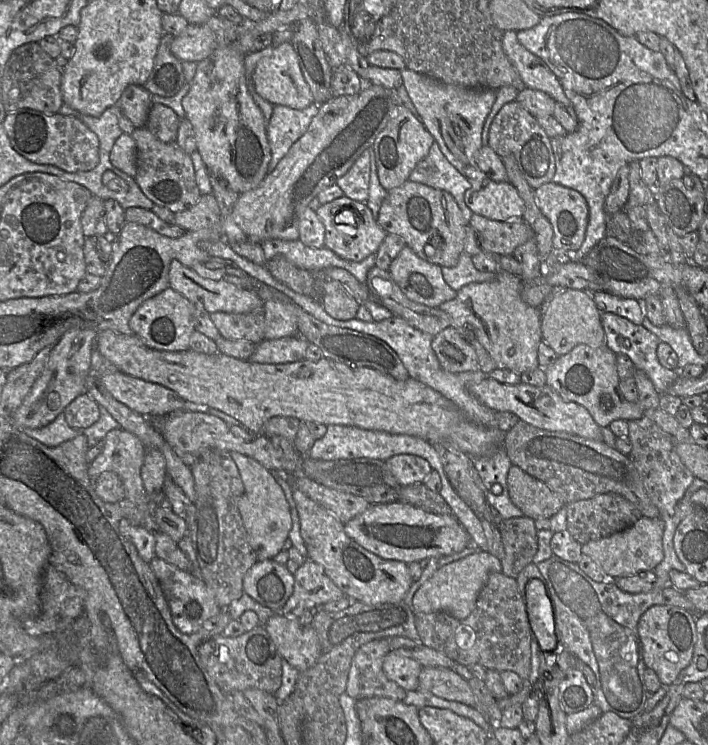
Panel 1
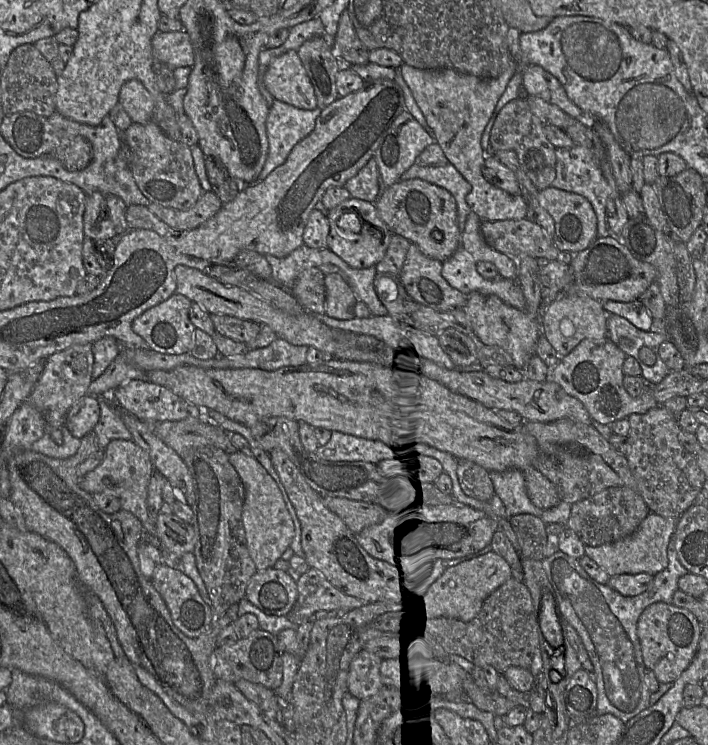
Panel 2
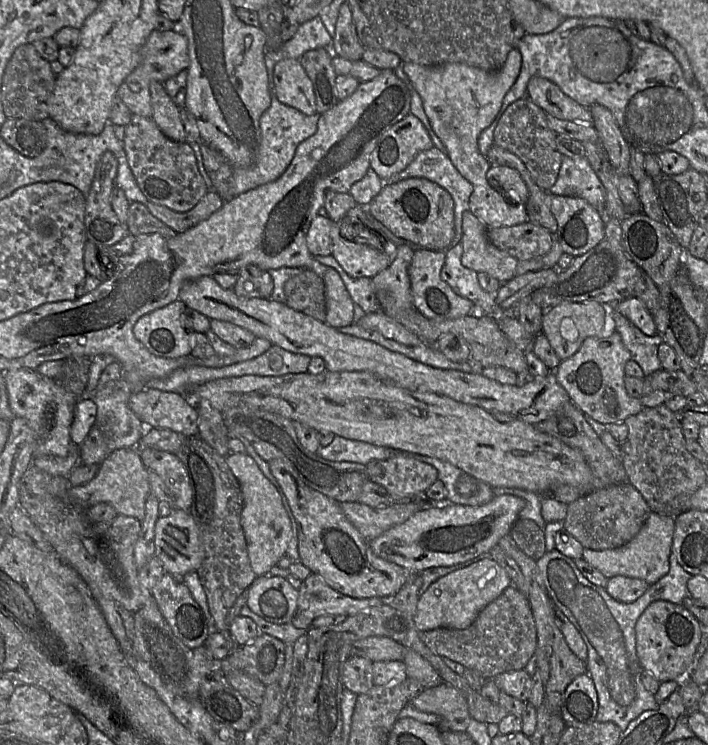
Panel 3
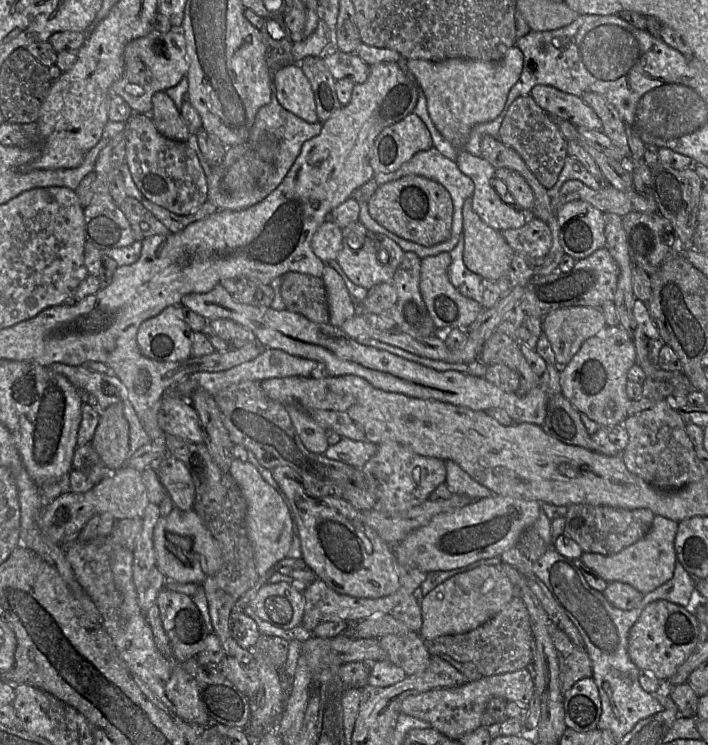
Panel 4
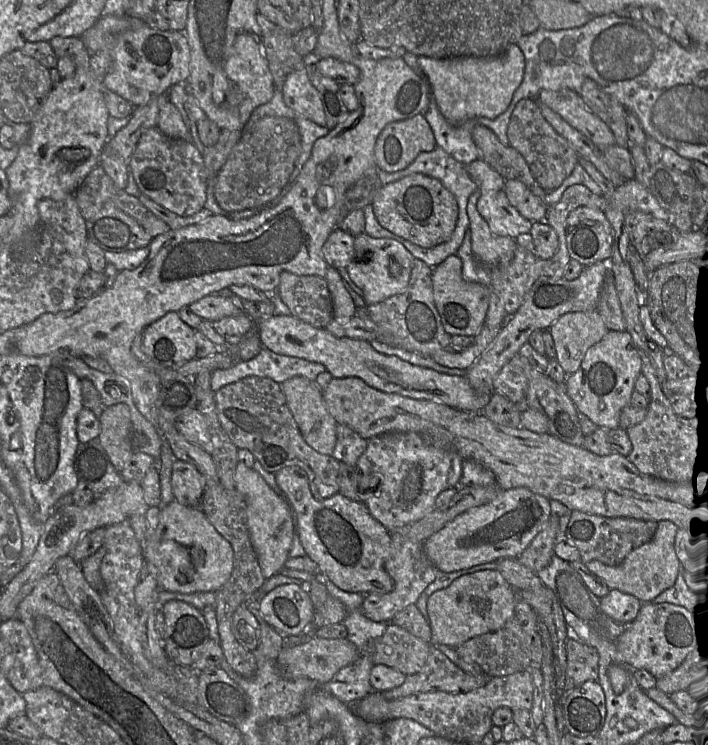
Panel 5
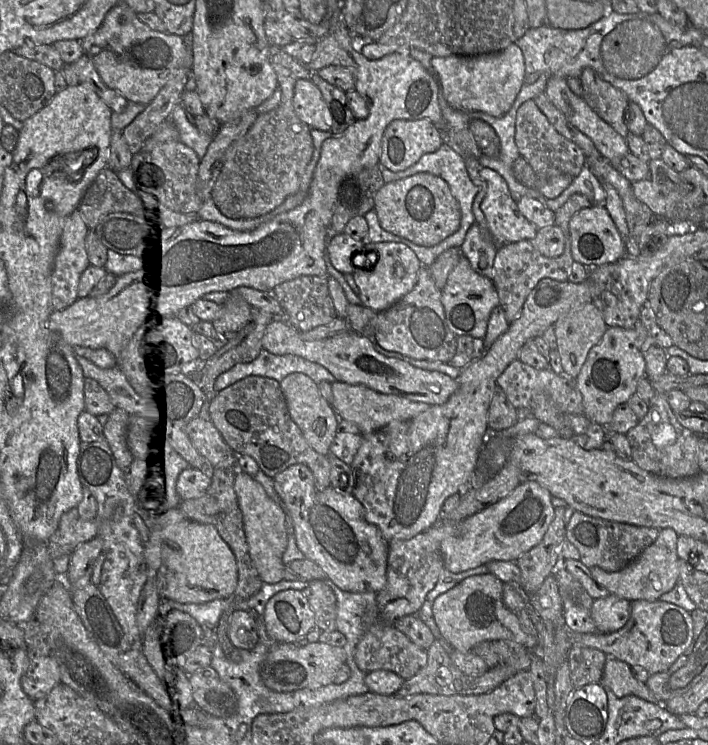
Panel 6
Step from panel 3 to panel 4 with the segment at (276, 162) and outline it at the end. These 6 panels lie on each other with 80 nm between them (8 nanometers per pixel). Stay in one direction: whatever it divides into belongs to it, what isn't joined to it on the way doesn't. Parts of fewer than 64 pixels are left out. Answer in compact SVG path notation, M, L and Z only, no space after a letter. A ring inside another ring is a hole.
M272 84L271 101L258 110L247 142L251 146L255 146L258 142L263 141L276 142L278 144L279 151L274 163L271 165L268 172L264 172L260 176L257 185L253 190L227 194L222 191L222 179L227 172L227 168L224 168L222 160L219 165L211 167L211 171L207 176L207 200L213 203L220 210L231 211L244 210L259 203L279 186L298 157L303 143L319 135L322 130L322 124L323 123L320 122L308 123L282 107L278 102L276 90Z

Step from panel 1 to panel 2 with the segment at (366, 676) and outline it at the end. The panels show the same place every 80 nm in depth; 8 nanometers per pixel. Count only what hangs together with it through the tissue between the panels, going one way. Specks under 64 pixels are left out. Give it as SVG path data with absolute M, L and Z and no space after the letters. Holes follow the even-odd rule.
M362 649L352 660L347 680L348 692L359 700L377 694L385 687L380 677L382 659Z

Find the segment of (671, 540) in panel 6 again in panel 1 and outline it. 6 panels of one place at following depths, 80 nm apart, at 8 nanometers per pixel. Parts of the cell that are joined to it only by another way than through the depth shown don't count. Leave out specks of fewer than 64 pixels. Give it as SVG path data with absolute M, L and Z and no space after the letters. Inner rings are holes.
M643 516L624 531L582 545L582 554L589 556L611 579L633 575L641 571L654 571L664 558L662 543L664 526L660 517Z

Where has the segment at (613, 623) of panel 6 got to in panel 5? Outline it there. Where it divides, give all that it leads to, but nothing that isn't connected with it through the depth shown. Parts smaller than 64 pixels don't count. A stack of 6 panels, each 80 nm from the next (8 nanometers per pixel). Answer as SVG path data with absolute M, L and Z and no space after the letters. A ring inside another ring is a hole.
M610 590L609 594L600 600L605 614L618 623L631 624L637 617L643 603L636 597L619 590Z

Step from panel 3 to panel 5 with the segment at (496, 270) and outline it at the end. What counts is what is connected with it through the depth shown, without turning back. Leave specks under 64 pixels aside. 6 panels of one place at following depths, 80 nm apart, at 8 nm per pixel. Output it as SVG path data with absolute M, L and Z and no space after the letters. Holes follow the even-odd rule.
M477 189L471 194L467 204L471 247L475 259L481 265L492 270L512 259L517 243L515 239L498 236L491 231L487 222L477 210L480 195L481 192Z

